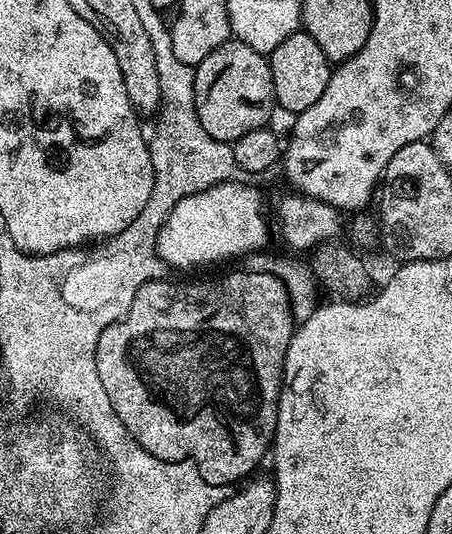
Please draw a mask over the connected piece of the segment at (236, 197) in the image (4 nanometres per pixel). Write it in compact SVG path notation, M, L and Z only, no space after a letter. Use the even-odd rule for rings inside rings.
M239 181L220 183L194 192L174 204L168 219L156 234L156 254L169 268L177 266L180 270L192 270L195 266L212 266L227 258L243 259L245 255L263 251L268 242L268 218L264 215L264 198L252 186L244 186Z

